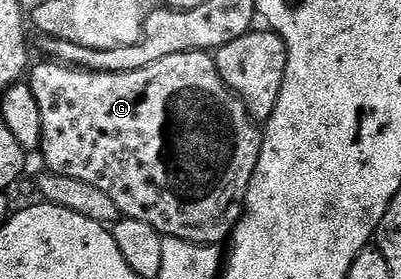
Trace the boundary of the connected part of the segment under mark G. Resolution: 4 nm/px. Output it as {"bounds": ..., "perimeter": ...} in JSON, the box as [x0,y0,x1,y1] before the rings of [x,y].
{"bounds":[27,52,263,245],"perimeter":[[[210,52],[175,53],[163,61],[155,61],[155,65],[147,65],[147,69],[135,69],[135,73],[95,73],[82,71],[79,67],[71,67],[68,63],[45,62],[49,63],[37,65],[35,63],[30,68],[27,82],[35,96],[35,101],[38,102],[39,113],[42,114],[43,141],[39,155],[40,158],[45,158],[45,167],[50,172],[63,177],[77,178],[96,189],[105,191],[106,195],[115,201],[124,218],[143,221],[146,225],[151,225],[151,229],[158,231],[162,237],[170,235],[192,243],[221,245],[232,236],[234,229],[237,228],[237,222],[241,220],[241,214],[245,212],[245,198],[249,192],[251,177],[255,173],[255,165],[259,165],[263,131],[249,116],[240,97],[230,91],[223,77],[219,77],[217,60]]]}

